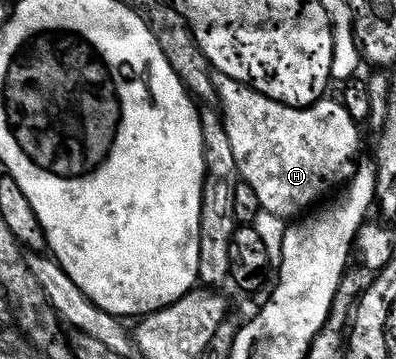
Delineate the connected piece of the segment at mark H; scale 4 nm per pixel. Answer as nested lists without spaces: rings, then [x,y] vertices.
[[[217,73],[212,77],[212,85],[218,94],[216,103],[228,129],[228,138],[232,141],[232,154],[236,157],[241,182],[256,189],[262,210],[287,221],[297,220],[305,216],[315,206],[313,203],[324,198],[334,186],[345,188],[353,179],[360,162],[358,150],[362,147],[362,139],[358,136],[359,124],[355,123],[341,102],[334,100],[333,103],[330,97],[326,97],[310,107],[289,107],[264,97],[264,93],[248,83]]]

